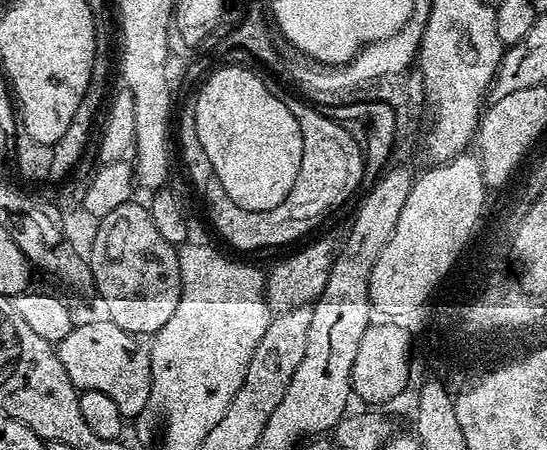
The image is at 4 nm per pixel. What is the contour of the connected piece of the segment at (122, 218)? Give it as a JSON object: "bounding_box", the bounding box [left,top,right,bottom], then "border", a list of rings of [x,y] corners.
{"bounding_box":[88,202,182,338],"border":[[[131,202],[124,206],[116,206],[112,214],[101,217],[97,221],[98,229],[94,232],[94,245],[88,251],[90,269],[94,275],[94,288],[106,307],[105,315],[120,330],[128,330],[139,338],[149,337],[158,332],[168,318],[176,311],[182,293],[182,279],[180,278],[180,262],[178,248],[165,241],[152,220],[152,214],[145,203]]]}

